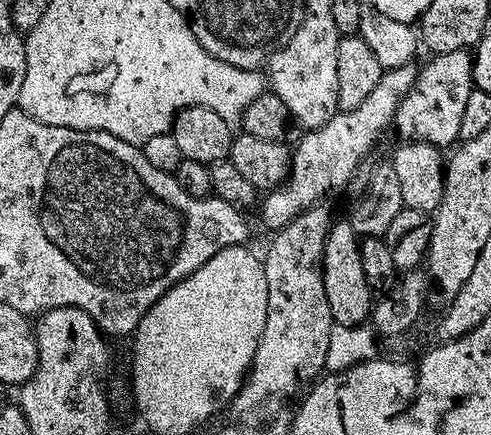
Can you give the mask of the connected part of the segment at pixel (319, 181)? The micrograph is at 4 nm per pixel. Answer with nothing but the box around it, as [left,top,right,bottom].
[262,63,418,231]

